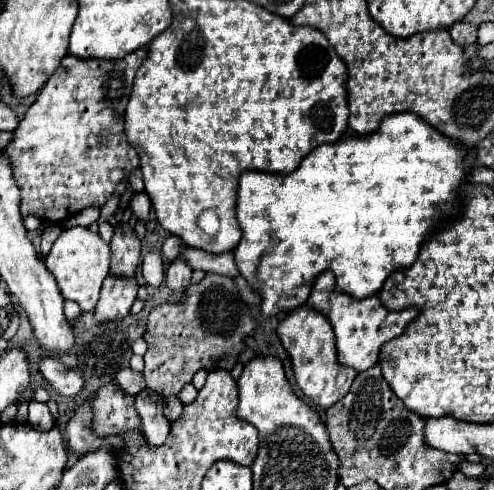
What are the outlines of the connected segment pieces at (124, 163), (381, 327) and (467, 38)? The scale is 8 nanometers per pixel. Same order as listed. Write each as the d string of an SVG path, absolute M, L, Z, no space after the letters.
M140 47L138 51L114 61L78 59L74 55L62 59L60 67L48 79L38 99L14 131L14 141L4 149L4 155L12 159L14 179L22 191L22 217L32 213L42 221L60 223L90 205L104 205L124 175L130 175L138 167L138 153L124 133L124 111L132 91L132 79L146 59L146 53L148 47Z
M326 271L316 279L308 305L328 317L328 321L334 327L334 335L336 335L338 361L342 365L354 367L356 371L366 371L374 367L378 363L380 347L386 341L400 335L404 327L420 313L416 307L410 307L404 311L388 311L382 307L382 301L378 295L366 297L366 299L354 299L336 287L336 277L332 271Z
M456 23L456 25L450 27L448 31L450 31L454 43L458 43L460 47L464 47L464 43L466 43L466 45L476 43L478 27L474 27L474 25L470 25L470 23Z

